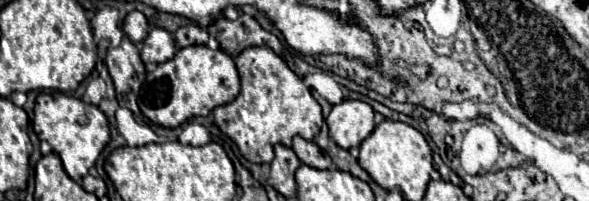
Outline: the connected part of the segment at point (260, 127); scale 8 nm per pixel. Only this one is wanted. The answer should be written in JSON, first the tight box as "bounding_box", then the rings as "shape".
{"bounding_box":[214,47,322,163],"shape":[[[248,47],[234,59],[242,89],[240,95],[226,105],[214,109],[216,125],[224,131],[240,149],[240,153],[252,163],[264,163],[274,159],[274,145],[282,143],[286,147],[292,145],[294,135],[302,135],[304,139],[312,139],[322,123],[322,107],[312,97],[312,91],[304,85],[304,81],[284,63],[268,47]]]}

